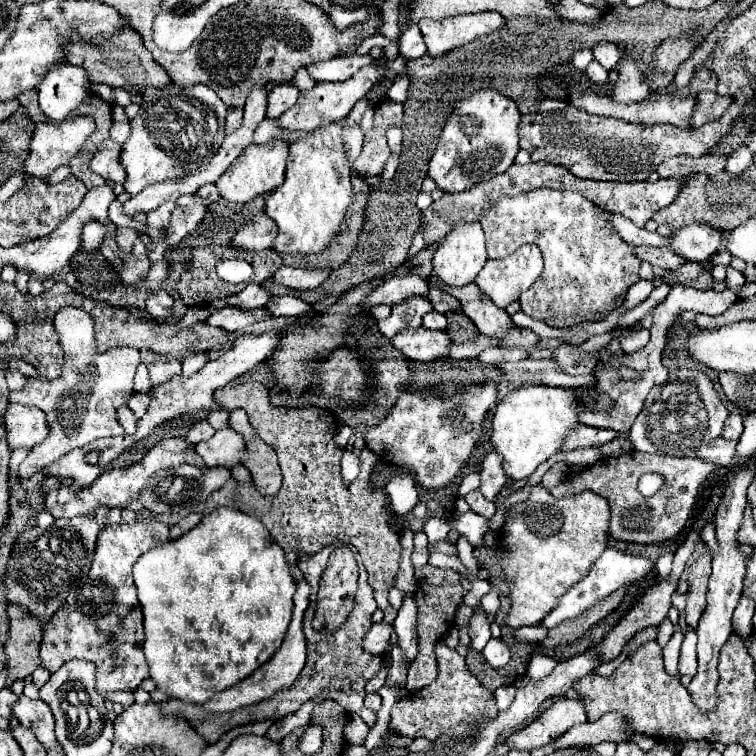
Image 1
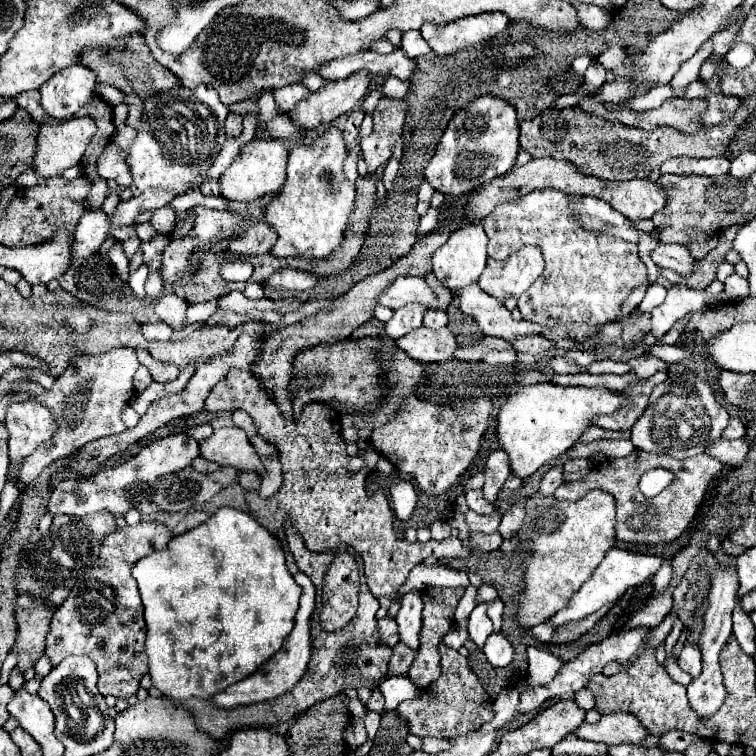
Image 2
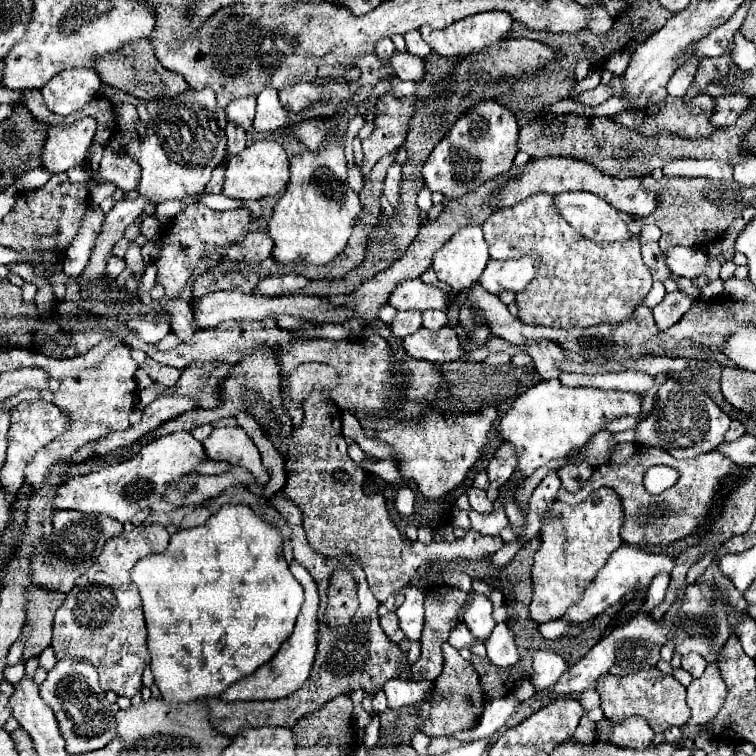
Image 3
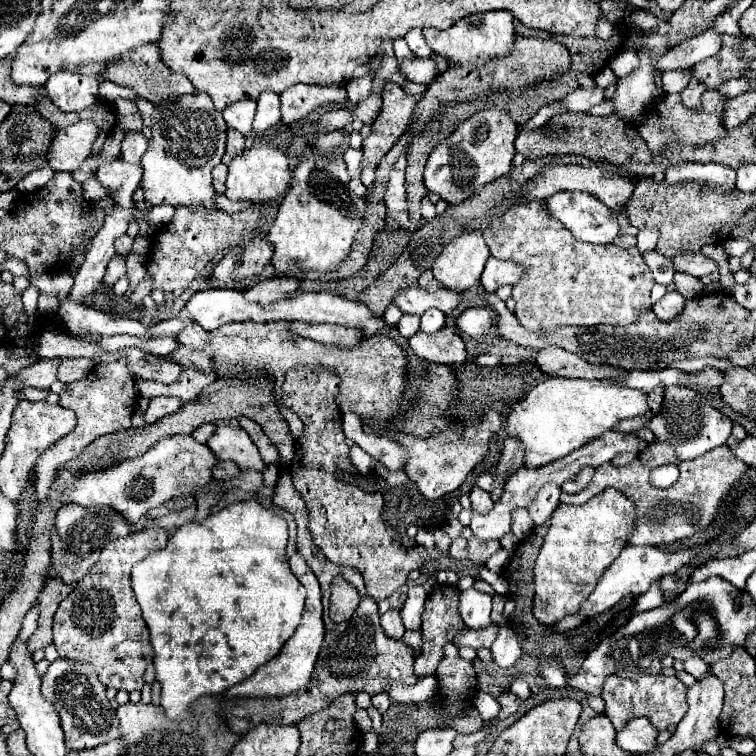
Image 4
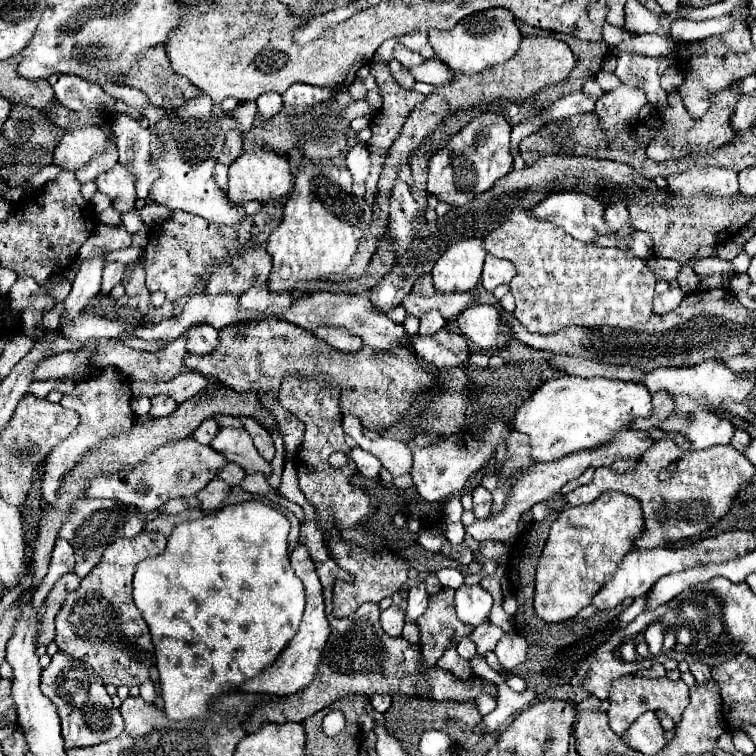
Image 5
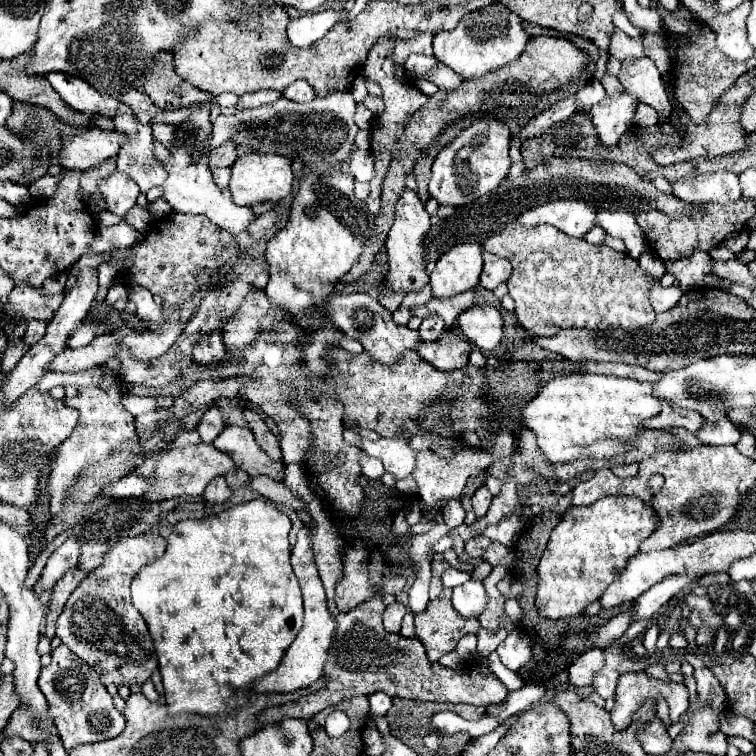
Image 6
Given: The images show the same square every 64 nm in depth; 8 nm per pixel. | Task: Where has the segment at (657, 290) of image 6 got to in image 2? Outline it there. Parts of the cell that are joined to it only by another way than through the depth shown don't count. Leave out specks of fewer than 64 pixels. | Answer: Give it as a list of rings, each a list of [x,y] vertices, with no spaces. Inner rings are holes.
[[[676,284],[668,290],[666,300],[652,310],[652,330],[650,334],[656,338],[656,344],[660,344],[660,338],[672,328],[672,324],[690,314],[700,310],[718,310],[722,308],[724,296],[712,296],[706,290],[692,290],[688,286]]]

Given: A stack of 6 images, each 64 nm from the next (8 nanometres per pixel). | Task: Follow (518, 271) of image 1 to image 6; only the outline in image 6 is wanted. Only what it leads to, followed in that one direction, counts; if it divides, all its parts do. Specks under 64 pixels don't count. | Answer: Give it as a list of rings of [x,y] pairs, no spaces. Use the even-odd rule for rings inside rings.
[[[484,252],[484,268],[482,268],[482,276],[480,276],[480,284],[486,290],[494,290],[498,284],[506,282],[512,274],[512,264],[508,260],[502,260],[494,254]]]

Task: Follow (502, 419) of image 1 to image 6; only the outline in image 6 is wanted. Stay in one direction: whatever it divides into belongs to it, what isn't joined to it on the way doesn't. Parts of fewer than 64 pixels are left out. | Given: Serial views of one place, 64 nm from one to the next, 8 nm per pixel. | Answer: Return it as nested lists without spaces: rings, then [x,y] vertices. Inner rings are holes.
[[[570,374],[544,384],[522,410],[522,424],[536,434],[538,448],[548,462],[568,462],[578,458],[612,458],[624,452],[640,432],[640,422],[658,412],[660,402],[652,396],[650,382]]]

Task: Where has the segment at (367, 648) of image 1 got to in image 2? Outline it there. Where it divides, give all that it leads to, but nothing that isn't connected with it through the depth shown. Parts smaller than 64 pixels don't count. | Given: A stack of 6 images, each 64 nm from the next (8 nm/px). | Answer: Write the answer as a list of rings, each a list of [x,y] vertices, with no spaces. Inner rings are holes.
[[[382,618],[378,620],[378,630],[376,630],[376,642],[378,644],[384,644],[384,646],[390,646],[394,648],[400,638],[398,638],[398,630],[396,630],[396,622],[394,618]]]

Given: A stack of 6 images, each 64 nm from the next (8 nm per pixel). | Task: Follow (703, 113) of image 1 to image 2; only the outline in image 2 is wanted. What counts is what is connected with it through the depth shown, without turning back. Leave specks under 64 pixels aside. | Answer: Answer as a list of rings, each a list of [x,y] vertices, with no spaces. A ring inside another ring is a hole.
[[[710,94],[706,96],[706,102],[708,102],[708,108],[700,118],[702,124],[720,124],[740,106],[740,98],[724,96],[724,94]]]

